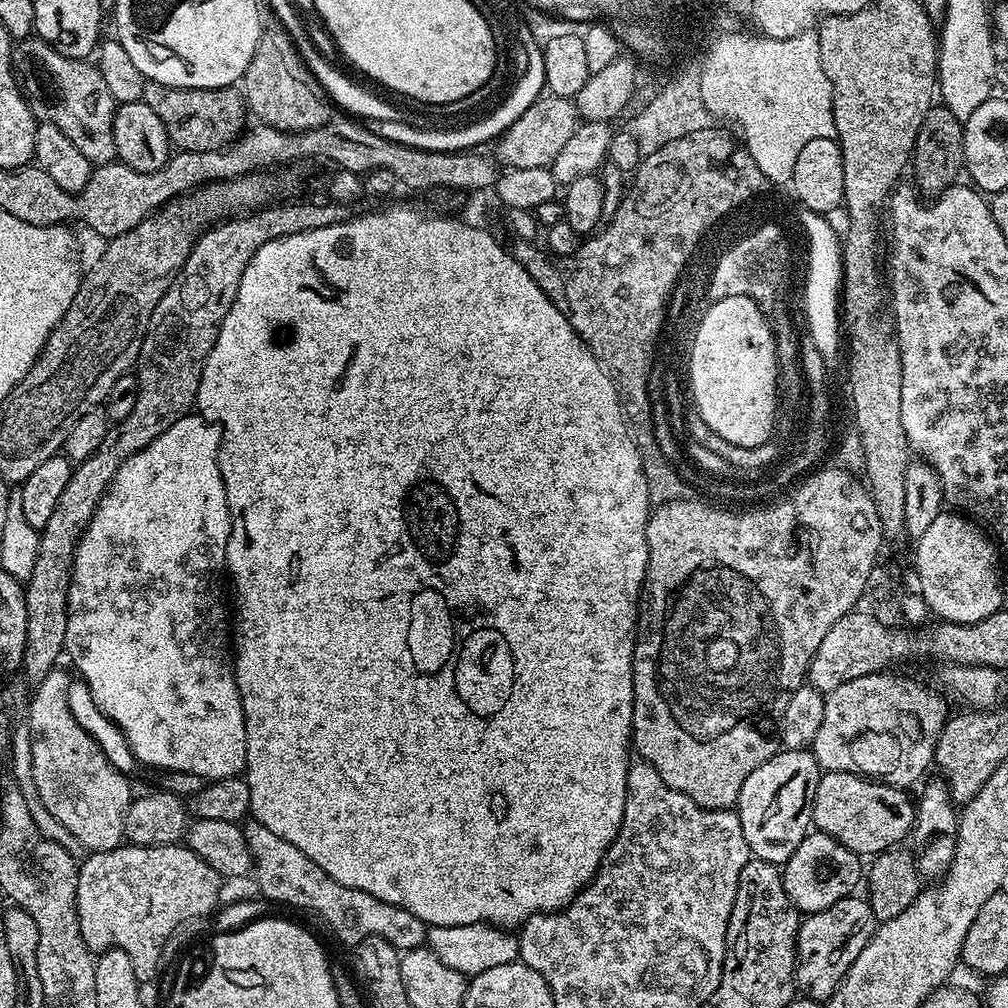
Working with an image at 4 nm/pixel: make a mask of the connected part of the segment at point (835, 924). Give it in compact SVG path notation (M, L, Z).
M853 894L826 910L805 915L796 939L796 987L807 999L827 1002L876 932L878 921L867 899Z

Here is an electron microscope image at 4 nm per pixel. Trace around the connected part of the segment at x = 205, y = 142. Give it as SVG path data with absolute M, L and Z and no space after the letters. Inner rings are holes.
M148 82L144 86L143 102L162 118L169 141L179 151L218 151L239 139L246 128L246 101L235 87L168 88Z

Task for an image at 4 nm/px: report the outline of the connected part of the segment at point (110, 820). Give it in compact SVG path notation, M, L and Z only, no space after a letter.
M52 668L50 674L46 674L46 678L42 678L42 682L35 685L29 702L26 721L30 726L34 770L32 781L36 787L36 797L42 806L46 806L46 810L50 810L50 814L54 814L54 818L58 818L58 822L62 822L62 826L66 826L66 830L70 830L70 834L74 834L81 849L89 853L114 850L121 847L124 840L124 819L126 810L132 805L134 791L132 792L131 786L128 785L129 777L110 764L98 742L74 720L67 693L74 680L71 675L67 676L62 668Z

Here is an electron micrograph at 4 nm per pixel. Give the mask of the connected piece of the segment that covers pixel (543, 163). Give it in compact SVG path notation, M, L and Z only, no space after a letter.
M544 94L533 102L517 121L509 126L495 141L495 159L508 168L549 167L562 146L570 142L570 134L578 127L576 105L569 97Z

